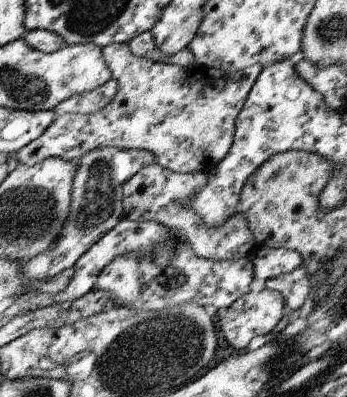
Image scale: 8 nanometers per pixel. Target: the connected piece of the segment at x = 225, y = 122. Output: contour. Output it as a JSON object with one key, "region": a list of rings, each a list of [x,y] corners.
{"region":[[[113,43],[102,49],[104,58],[118,80],[120,89],[115,98],[104,109],[89,114],[65,113],[56,117],[51,126],[39,138],[20,148],[16,159],[20,164],[36,165],[49,157],[59,157],[66,161],[78,161],[89,151],[100,147],[125,149],[145,149],[157,157],[163,168],[180,172],[210,173],[231,152],[235,144],[236,121],[239,118],[252,86],[263,72],[261,65],[253,65],[236,73],[206,67],[194,62],[187,68],[166,62],[152,61],[134,55],[127,43]]]}

